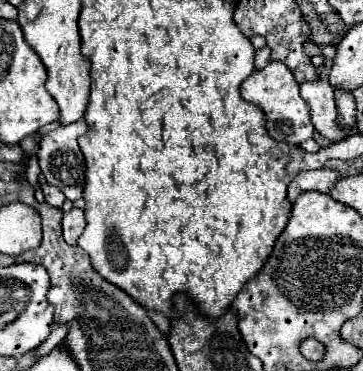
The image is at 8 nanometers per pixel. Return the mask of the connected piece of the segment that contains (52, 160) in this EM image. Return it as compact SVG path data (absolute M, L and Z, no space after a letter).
M78 120L66 126L58 126L56 130L48 132L42 136L40 140L40 150L38 150L38 158L40 158L40 170L46 178L48 184L56 186L68 200L78 200L82 198L82 190L84 190L84 156L78 148L78 136L86 134L86 122Z

